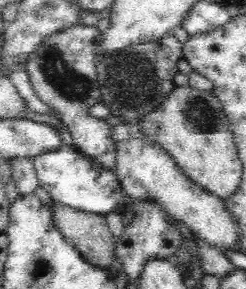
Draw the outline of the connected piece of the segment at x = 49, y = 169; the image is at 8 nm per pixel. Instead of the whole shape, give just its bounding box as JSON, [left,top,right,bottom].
[32,144,125,215]

